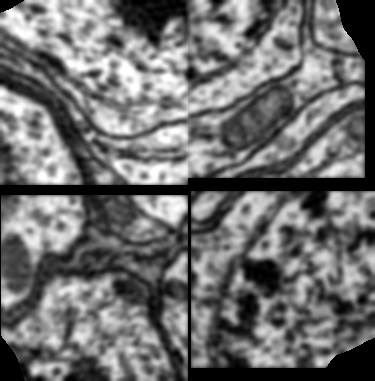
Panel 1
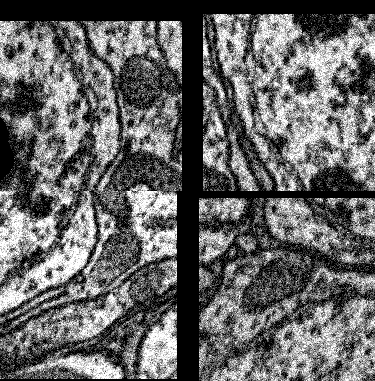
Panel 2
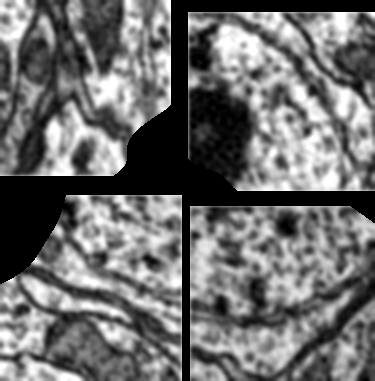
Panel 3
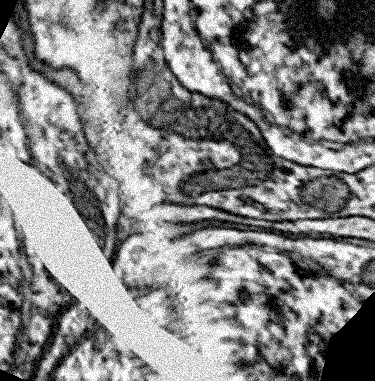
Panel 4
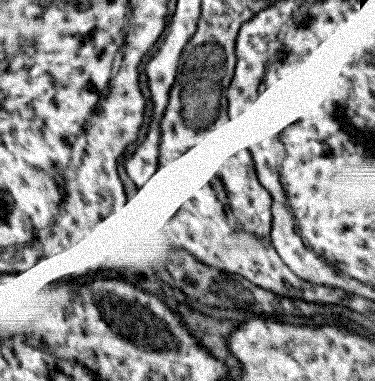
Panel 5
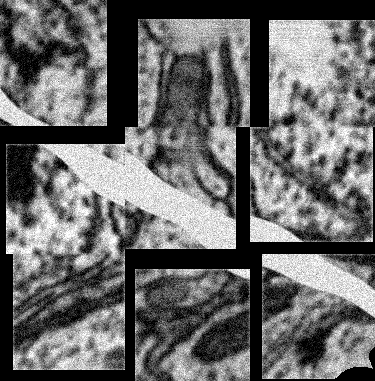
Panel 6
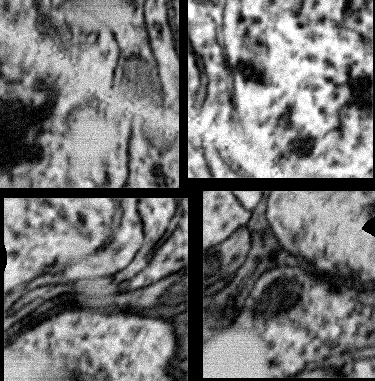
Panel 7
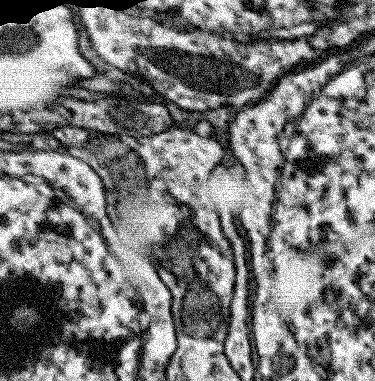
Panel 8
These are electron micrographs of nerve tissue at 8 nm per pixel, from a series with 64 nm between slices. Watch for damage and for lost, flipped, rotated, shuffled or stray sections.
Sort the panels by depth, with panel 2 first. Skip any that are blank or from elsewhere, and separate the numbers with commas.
2, 4, 8, 3, 6, 5, 7, 1

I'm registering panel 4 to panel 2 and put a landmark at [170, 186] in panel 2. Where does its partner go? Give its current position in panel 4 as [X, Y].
[213, 180]

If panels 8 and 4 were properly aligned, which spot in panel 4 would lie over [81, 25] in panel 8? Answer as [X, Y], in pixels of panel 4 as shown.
[44, 78]

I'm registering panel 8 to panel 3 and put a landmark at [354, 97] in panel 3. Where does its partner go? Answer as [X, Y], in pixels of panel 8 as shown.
[97, 189]

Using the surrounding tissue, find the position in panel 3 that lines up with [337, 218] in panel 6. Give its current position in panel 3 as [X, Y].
[312, 318]

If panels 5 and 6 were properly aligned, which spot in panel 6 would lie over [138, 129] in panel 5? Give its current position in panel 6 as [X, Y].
[208, 148]

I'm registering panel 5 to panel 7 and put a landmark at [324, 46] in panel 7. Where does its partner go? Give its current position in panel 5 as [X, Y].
[18, 40]

